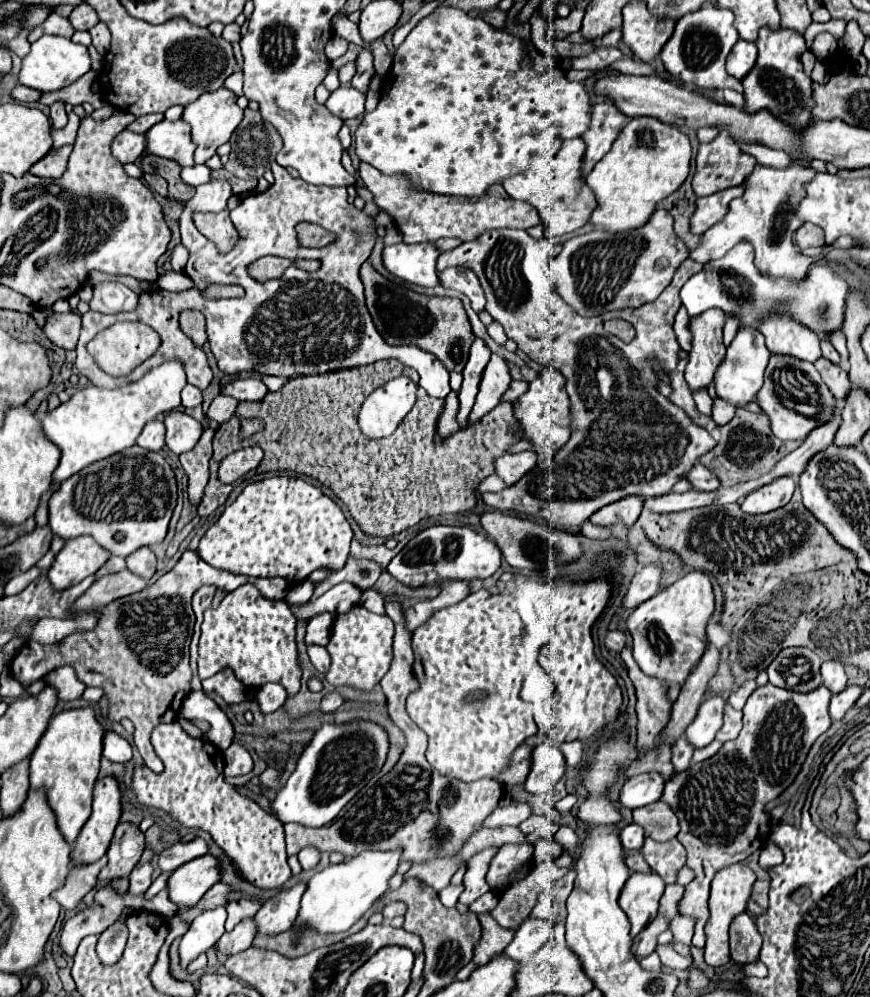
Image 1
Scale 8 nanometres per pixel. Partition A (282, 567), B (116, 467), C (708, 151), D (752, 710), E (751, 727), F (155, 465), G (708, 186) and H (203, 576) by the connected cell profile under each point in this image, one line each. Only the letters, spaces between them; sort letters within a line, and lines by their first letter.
A
B F
C G
D E
H

